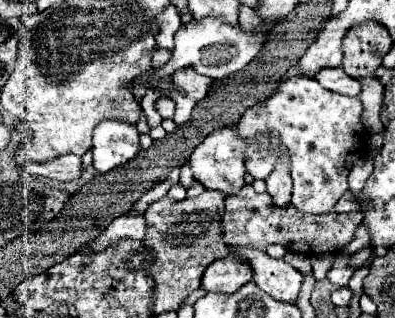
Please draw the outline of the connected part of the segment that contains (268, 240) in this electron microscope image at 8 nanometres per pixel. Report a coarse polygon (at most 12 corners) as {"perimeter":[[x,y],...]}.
{"perimeter":[[253,186],[225,198],[231,246],[305,256],[353,240],[359,211],[303,214]]}

